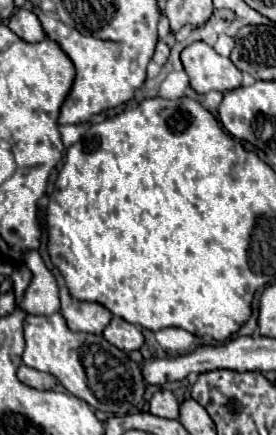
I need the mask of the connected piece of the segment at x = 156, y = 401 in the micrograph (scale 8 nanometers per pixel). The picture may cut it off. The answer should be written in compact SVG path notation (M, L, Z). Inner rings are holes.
M158 390L150 398L150 414L160 416L160 418L178 418L178 402L170 390Z

